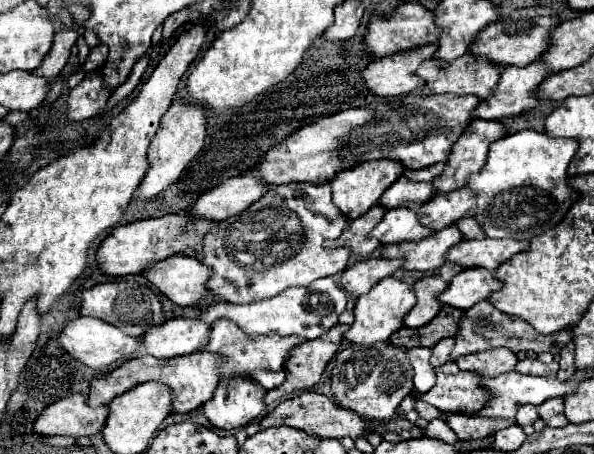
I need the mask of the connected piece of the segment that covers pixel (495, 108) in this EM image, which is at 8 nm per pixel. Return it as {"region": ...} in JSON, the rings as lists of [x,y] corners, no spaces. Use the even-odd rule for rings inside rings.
{"region":[[[535,60],[533,64],[519,68],[519,66],[507,66],[501,74],[497,92],[493,92],[493,98],[483,100],[477,108],[473,118],[489,118],[489,120],[501,120],[507,116],[519,116],[527,112],[529,108],[537,106],[537,86],[551,74],[547,64],[543,60]]]}

